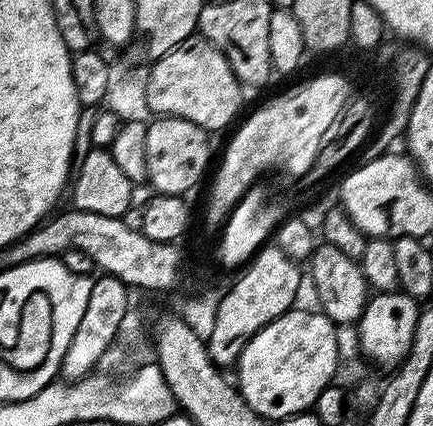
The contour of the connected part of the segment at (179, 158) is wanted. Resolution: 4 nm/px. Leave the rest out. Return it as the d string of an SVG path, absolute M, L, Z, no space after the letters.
M155 117L147 123L145 137L145 161L147 162L147 183L155 186L161 195L186 196L203 179L207 162L211 159L211 143L208 132L193 125L193 121Z

